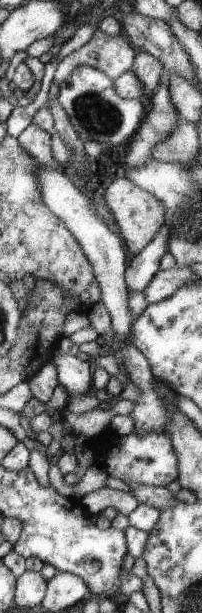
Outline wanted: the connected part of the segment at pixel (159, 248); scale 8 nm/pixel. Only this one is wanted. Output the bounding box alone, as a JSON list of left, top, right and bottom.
[125,225,169,291]

